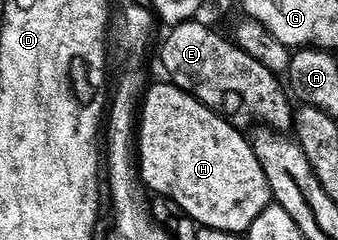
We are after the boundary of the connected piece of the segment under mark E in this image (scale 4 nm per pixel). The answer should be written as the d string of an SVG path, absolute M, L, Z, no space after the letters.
M199 20L182 22L178 25L171 25L166 30L166 39L162 42L162 66L167 70L169 81L174 85L186 90L193 98L200 100L211 110L221 112L230 119L233 126L246 128L249 122L254 124L265 124L269 129L279 132L286 132L292 126L292 105L287 91L277 82L275 71L264 68L260 60L248 56L233 41L230 42L222 34L217 34L210 26L205 26Z

